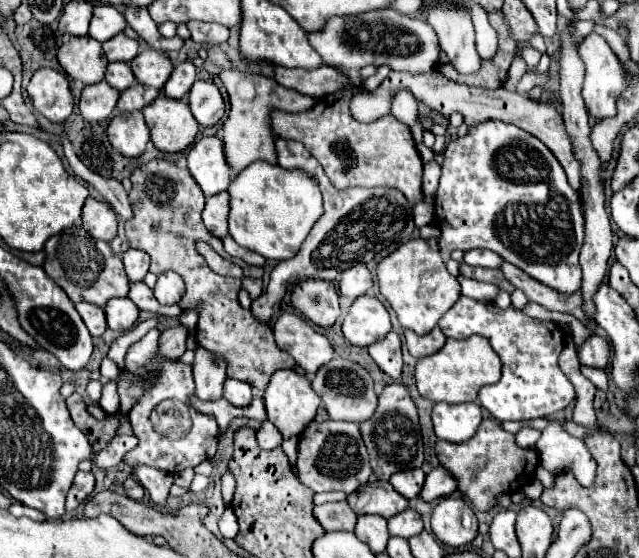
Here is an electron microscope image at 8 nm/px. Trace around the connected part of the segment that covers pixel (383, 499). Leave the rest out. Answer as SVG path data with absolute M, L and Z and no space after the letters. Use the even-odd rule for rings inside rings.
M383 480L371 482L349 494L347 502L355 514L379 514L383 518L391 518L409 506L407 500L389 482Z

